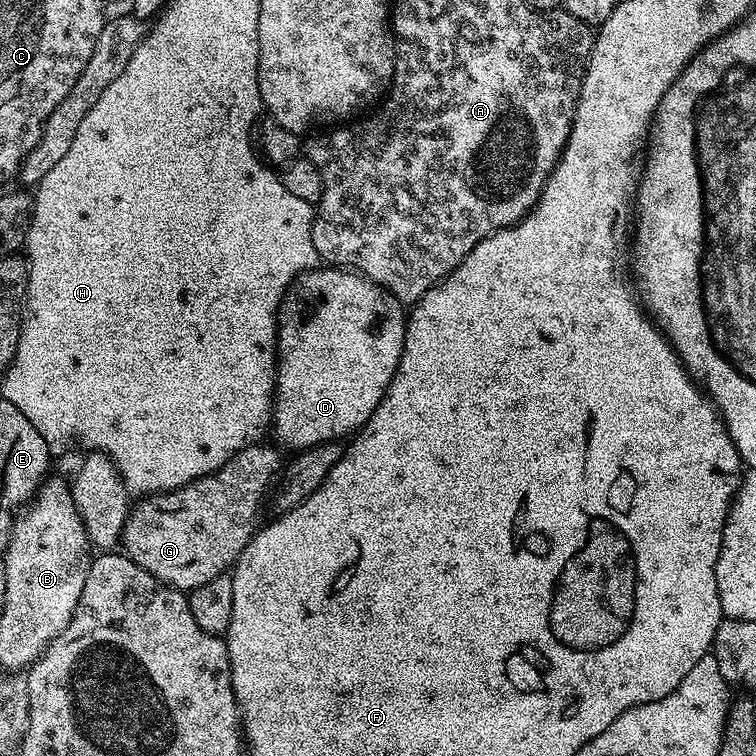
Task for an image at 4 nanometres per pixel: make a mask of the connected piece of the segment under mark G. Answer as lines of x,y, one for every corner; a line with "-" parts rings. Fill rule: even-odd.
267,443
249,444
234,458
230,458
217,472
198,478
185,488
171,488
169,492
157,492
151,496
137,499
131,505
128,519
122,531
122,552
138,566
142,566
154,578
172,588
191,590
227,573
235,565
245,546
251,542
258,531
256,515
264,495
273,491
282,472
279,447
267,448

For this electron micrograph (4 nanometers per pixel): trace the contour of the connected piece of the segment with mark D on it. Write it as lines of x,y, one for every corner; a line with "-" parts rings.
317,266
310,272
303,272
301,276
297,276
292,281
288,293
285,294
284,300
280,304
280,310
276,313
276,391
272,405
274,432
276,428
276,436
281,440
279,443
285,449
288,447
296,448
292,450
303,450
312,448
315,444
343,441
359,432
360,427
370,418
370,414
374,414
374,410
380,405
386,394
388,384
394,378
400,356
404,353
406,312
405,309
400,308
403,308
401,301
397,300
391,292
381,290
375,280
370,280
367,276
344,266

